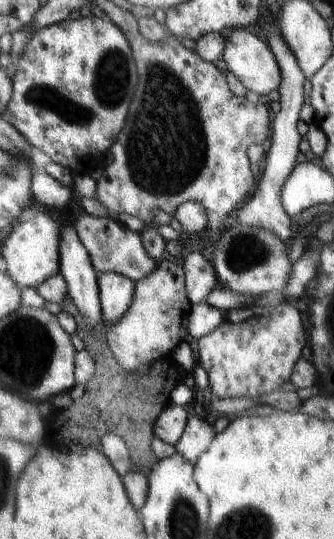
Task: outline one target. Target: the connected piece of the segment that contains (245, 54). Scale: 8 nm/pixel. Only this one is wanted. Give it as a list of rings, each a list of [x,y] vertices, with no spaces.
[[[242,28],[227,31],[222,59],[228,68],[228,72],[233,74],[247,90],[259,94],[262,99],[266,99],[269,92],[278,90],[281,75],[275,55],[265,42],[262,42],[257,36],[251,34],[251,32],[247,32],[247,30]]]

